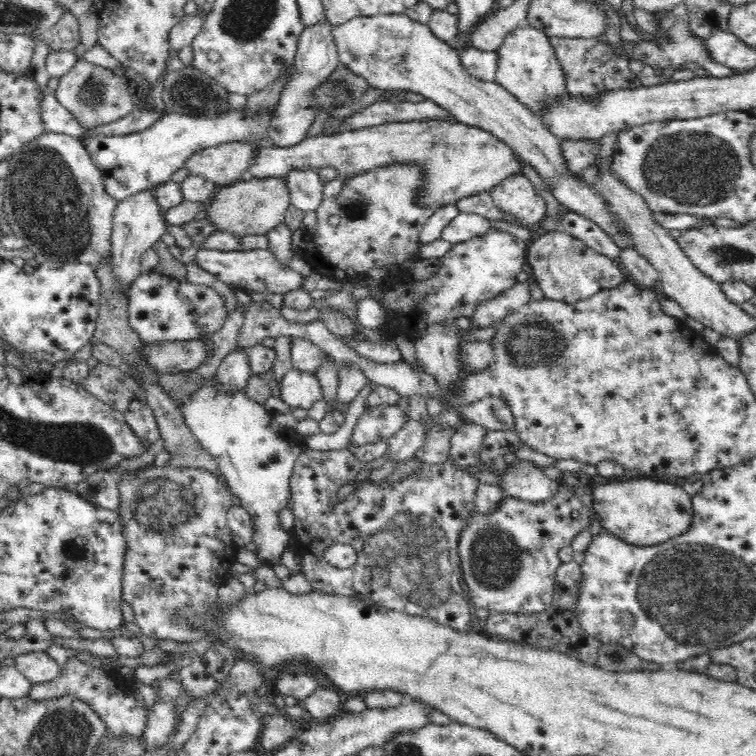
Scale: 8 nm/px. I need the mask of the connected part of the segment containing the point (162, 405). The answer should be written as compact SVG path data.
M141 383L142 387L146 389L146 399L148 405L154 409L154 414L159 426L159 433L164 440L164 449L170 454L170 460L167 465L170 468L204 468L208 472L218 472L218 465L216 461L209 455L209 452L198 442L194 436L191 428L188 427L184 420L184 415L177 405L159 386L154 384L148 385Z

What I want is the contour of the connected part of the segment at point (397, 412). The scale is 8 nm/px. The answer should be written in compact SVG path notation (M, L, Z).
M400 403L367 407L366 412L354 426L350 442L346 446L352 448L388 440L394 433L402 430L408 420L410 416Z

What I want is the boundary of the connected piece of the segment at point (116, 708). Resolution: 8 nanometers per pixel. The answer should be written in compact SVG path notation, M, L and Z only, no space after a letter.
M78 657L69 658L64 666L61 667L60 674L49 681L43 683L32 683L29 696L35 700L48 700L48 698L57 698L64 694L78 696L85 702L90 702L92 708L99 713L107 724L107 737L117 737L122 733L130 733L134 737L140 738L143 743L142 733L146 726L148 711L144 707L142 696L136 696L132 699L130 696L130 683L124 679L124 676L115 670L106 670L104 667L92 666L80 660Z

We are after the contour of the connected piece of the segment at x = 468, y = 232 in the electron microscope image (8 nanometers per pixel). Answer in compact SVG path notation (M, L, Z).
M459 213L450 224L444 226L441 238L455 245L492 230L495 228L490 220L476 214Z

